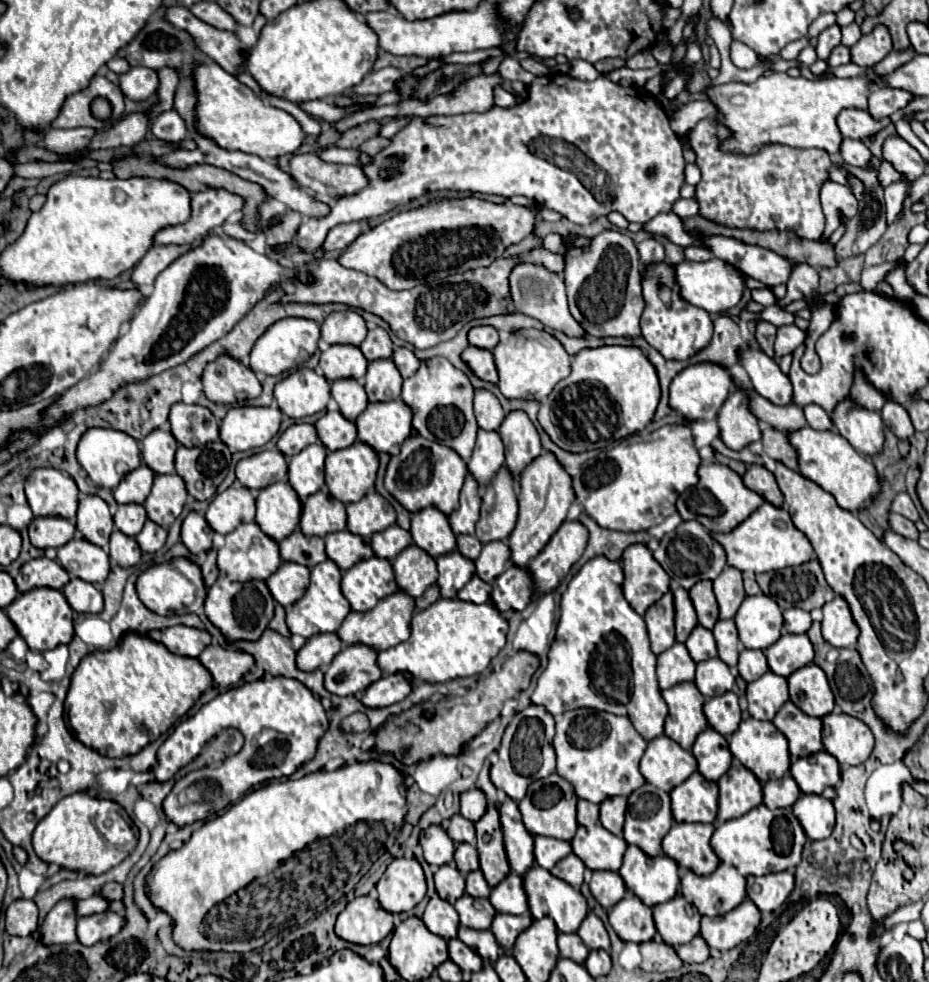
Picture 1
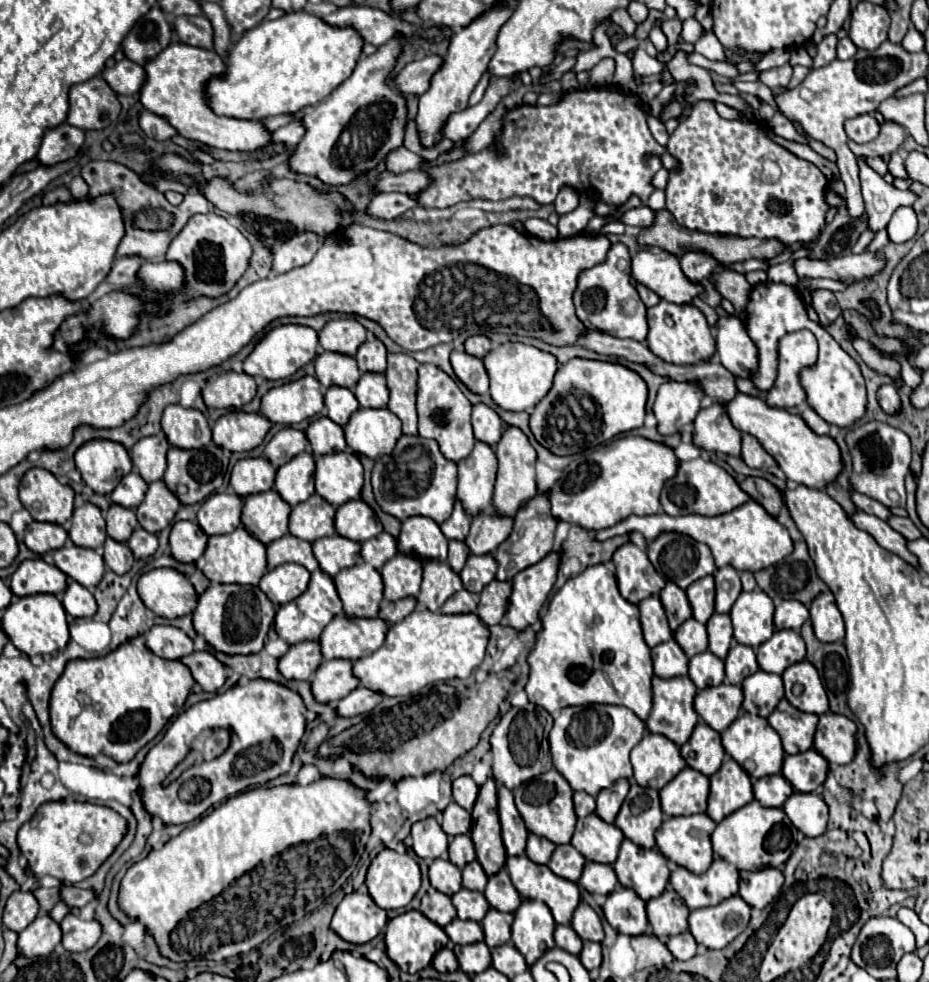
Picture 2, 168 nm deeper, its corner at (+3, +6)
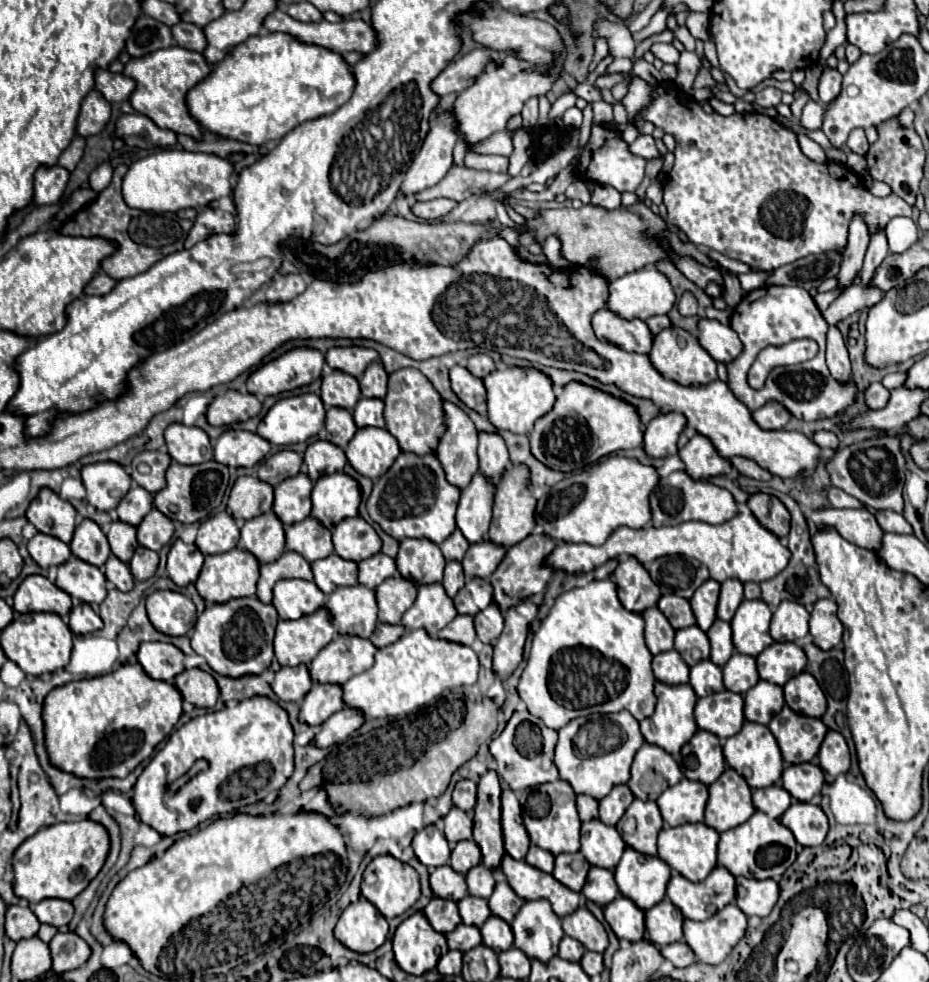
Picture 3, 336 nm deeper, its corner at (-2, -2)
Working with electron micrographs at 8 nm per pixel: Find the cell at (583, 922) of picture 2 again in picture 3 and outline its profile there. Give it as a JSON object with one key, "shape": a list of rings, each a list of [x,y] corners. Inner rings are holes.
{"shape":[[[576,908],[572,914],[564,916],[562,930],[592,952],[602,954],[608,946],[608,936],[604,926],[594,918],[594,914],[588,908]]]}

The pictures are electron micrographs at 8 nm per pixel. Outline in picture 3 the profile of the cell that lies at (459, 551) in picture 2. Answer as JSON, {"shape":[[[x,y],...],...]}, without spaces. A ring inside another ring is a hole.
{"shape":[[[448,562],[446,568],[444,568],[444,580],[442,580],[442,586],[446,590],[446,594],[450,598],[456,596],[456,592],[464,586],[466,578],[464,578],[464,572],[462,572],[462,564],[460,562]]]}

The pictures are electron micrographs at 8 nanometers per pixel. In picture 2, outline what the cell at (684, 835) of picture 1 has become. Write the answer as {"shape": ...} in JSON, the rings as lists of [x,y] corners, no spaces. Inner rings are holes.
{"shape":[[[693,814],[693,816],[675,816],[661,824],[661,828],[655,832],[655,840],[659,850],[673,860],[675,864],[695,872],[703,874],[711,866],[713,850],[711,850],[711,832],[715,830],[715,822],[707,814]]]}

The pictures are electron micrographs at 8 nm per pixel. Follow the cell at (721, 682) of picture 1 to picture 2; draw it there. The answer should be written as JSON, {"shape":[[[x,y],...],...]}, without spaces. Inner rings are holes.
{"shape":[[[701,652],[689,660],[689,678],[703,690],[707,686],[717,686],[725,680],[725,664],[713,652]]]}

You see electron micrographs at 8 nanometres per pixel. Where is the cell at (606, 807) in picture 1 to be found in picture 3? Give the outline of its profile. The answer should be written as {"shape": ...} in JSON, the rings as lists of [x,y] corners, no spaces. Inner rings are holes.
{"shape":[[[624,784],[614,786],[612,792],[600,800],[600,816],[598,818],[608,826],[616,826],[616,822],[622,818],[622,814],[632,804],[632,800],[634,800],[634,794],[630,792],[628,786],[624,786]]]}

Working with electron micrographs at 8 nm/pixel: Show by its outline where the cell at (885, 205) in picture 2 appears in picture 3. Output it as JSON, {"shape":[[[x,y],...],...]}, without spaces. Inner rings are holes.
{"shape":[[[884,234],[872,236],[870,244],[868,244],[868,252],[864,258],[864,266],[862,266],[862,286],[870,288],[870,282],[874,278],[876,268],[884,262],[884,258],[888,256],[888,242]]]}

